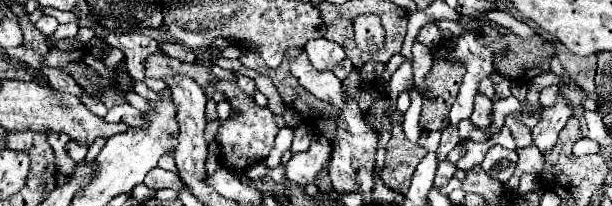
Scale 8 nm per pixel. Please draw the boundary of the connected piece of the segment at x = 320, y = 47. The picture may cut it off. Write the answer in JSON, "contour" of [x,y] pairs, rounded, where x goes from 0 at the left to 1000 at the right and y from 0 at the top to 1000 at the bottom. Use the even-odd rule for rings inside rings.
{"contour":[[[511,189],[511,199],[502,199],[498,218],[498,257],[505,267],[505,296],[515,335],[547,335],[547,316],[557,306],[557,286],[564,277],[564,248],[544,209],[544,199],[534,199],[534,189]]]}

